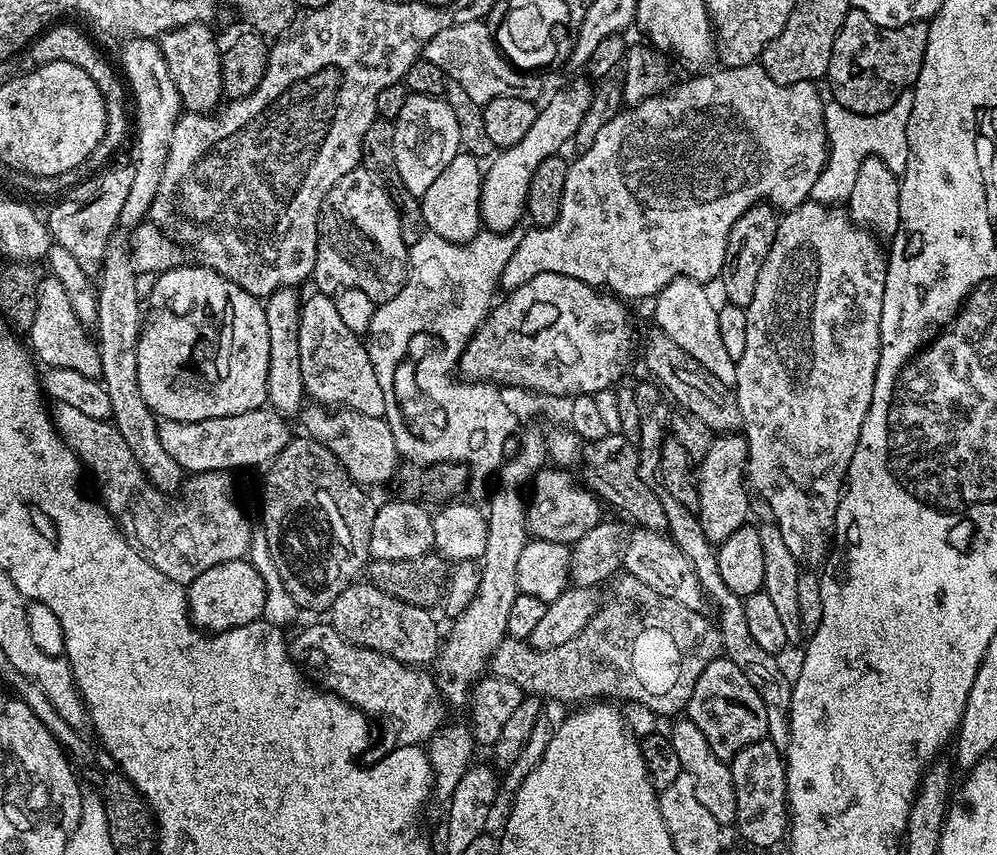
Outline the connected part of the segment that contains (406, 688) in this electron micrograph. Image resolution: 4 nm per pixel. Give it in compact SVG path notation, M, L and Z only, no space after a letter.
M327 622L310 625L296 641L291 641L290 648L305 665L308 663L312 668L324 667L324 680L335 695L373 717L381 716L385 726L392 731L397 745L423 745L445 723L445 701L433 673L423 667L403 664L384 652L352 644Z

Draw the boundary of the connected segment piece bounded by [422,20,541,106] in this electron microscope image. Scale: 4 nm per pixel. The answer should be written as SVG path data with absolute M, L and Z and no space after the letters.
M475 20L443 28L425 44L423 59L434 62L434 66L441 68L447 79L458 82L479 106L503 96L517 96L533 102L539 101L540 84L535 80L536 76L521 71L509 63L507 57L497 48L493 29L491 27L488 29L486 25L484 20Z

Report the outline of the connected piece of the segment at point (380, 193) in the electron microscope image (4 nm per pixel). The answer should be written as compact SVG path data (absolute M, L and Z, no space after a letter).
M361 166L350 170L326 194L320 207L316 233L316 265L311 279L323 293L337 294L344 288L362 290L375 302L394 298L408 275L409 245L402 242L400 212L388 192L376 181L377 173Z

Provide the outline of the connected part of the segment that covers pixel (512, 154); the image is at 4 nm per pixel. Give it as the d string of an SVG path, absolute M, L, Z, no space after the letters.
M576 80L572 88L564 88L556 92L548 101L543 101L542 107L534 118L534 126L522 137L522 142L514 142L514 146L497 151L491 157L492 165L483 169L483 180L480 183L480 218L483 227L490 232L513 231L519 222L520 216L525 215L528 202L528 190L530 178L534 176L534 170L546 158L557 155L564 143L568 144L573 139L578 126L582 126L582 118L586 110L590 110L592 101L591 83L584 80Z

